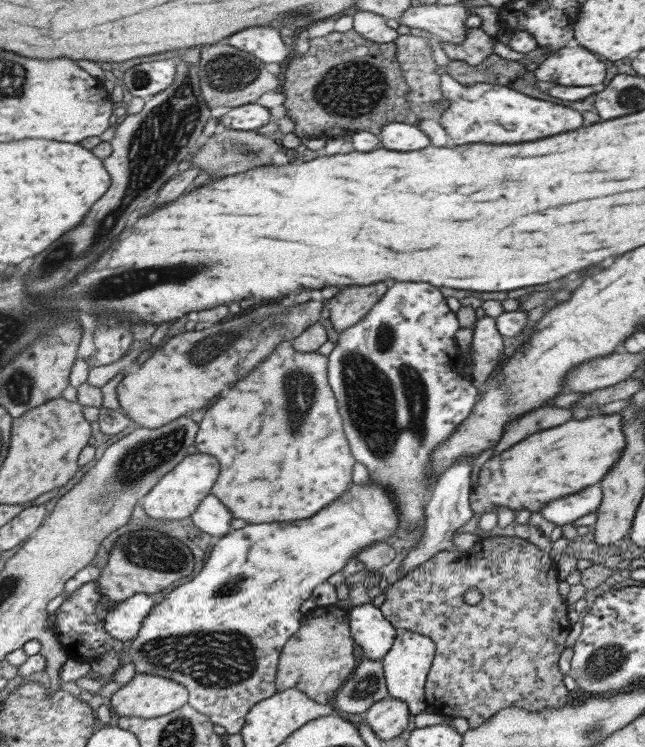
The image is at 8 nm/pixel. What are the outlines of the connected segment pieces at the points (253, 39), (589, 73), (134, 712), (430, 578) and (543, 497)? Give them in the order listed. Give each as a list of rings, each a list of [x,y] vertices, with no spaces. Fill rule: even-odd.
[[[247,28],[233,34],[223,43],[244,50],[261,62],[279,65],[289,56],[289,50],[285,48],[281,39],[279,33],[271,28]]]
[[[579,45],[553,51],[534,70],[534,77],[537,81],[552,82],[559,86],[591,86],[603,82],[605,75],[604,61]]]
[[[136,674],[111,696],[111,707],[115,713],[129,718],[159,718],[187,703],[187,690],[181,684],[154,674]]]
[[[481,534],[479,541],[475,542],[468,550],[460,551],[439,551],[429,560],[423,562],[418,567],[402,575],[384,590],[383,595],[377,600],[376,605],[381,611],[383,618],[394,626],[409,632],[416,632],[430,638],[434,644],[434,657],[430,664],[429,672],[424,683],[424,700],[426,708],[431,713],[447,717],[461,717],[467,721],[469,729],[477,728],[485,723],[487,719],[493,717],[497,711],[515,706],[517,709],[527,710],[529,712],[539,712],[545,709],[559,709],[566,705],[566,696],[568,694],[562,682],[562,675],[557,669],[557,660],[559,654],[565,648],[563,642],[569,634],[570,624],[567,620],[567,606],[565,601],[557,593],[557,568],[552,561],[552,554],[539,551],[535,545],[525,539],[512,536],[484,536]],[[469,588],[477,588],[481,594],[480,602],[476,604],[466,604],[463,601],[463,592]]]
[[[592,411],[581,420],[573,418],[559,426],[541,430],[516,442],[507,450],[487,459],[479,469],[473,486],[470,487],[468,503],[473,512],[495,512],[494,506],[505,506],[514,510],[526,508],[530,512],[539,512],[547,501],[575,494],[593,484],[600,482],[609,472],[625,448],[625,437],[622,433],[622,416],[620,413],[603,414]]]

